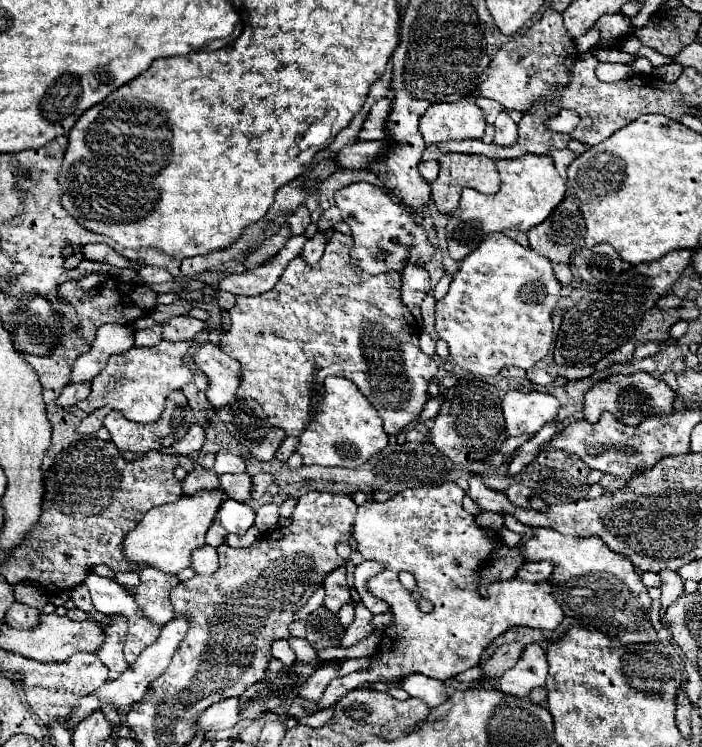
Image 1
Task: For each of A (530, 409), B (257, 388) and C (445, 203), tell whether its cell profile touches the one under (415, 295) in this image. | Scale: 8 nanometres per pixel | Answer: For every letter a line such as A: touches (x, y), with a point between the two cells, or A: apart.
A: apart
B: touches (404, 302)
C: apart

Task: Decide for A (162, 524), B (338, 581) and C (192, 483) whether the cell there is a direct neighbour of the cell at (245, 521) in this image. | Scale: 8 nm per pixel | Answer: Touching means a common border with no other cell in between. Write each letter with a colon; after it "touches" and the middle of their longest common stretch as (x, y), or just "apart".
A: touches (219, 508)
B: apart
C: apart

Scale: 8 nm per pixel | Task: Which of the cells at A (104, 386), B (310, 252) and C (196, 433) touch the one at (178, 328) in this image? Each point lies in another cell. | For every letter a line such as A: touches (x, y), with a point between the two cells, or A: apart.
A: touches (176, 341)
B: apart
C: apart

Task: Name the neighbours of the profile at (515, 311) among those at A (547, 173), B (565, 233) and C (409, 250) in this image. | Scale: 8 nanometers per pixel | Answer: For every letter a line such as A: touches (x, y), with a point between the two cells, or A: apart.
A: touches (481, 242)
B: touches (549, 261)
C: apart

